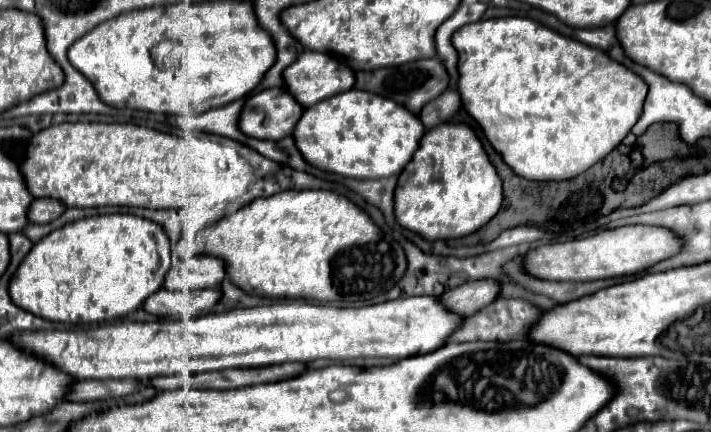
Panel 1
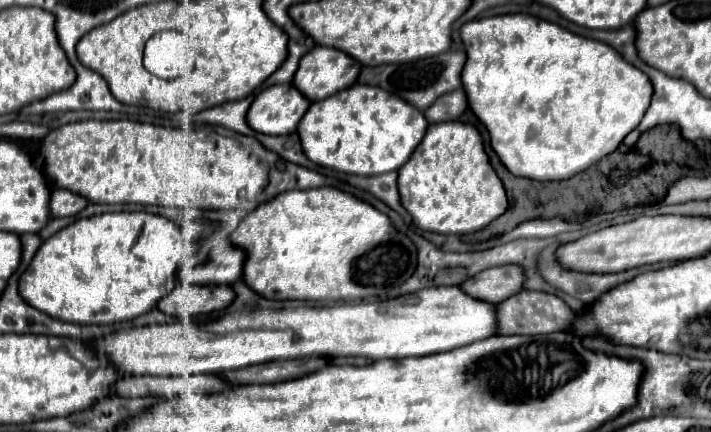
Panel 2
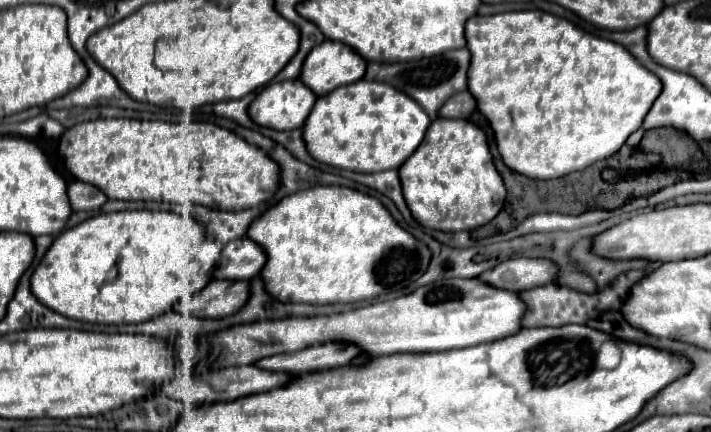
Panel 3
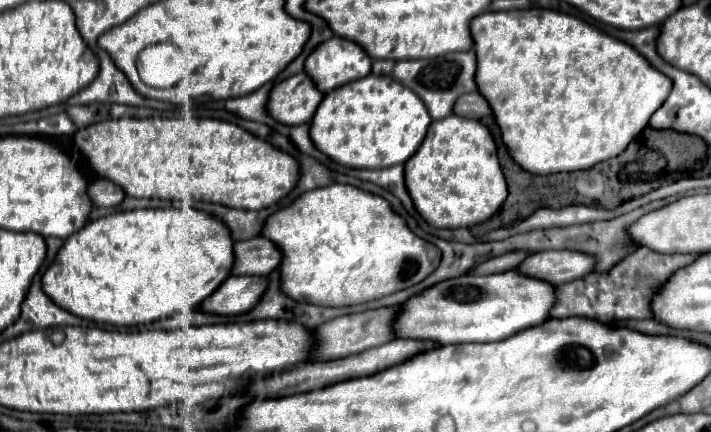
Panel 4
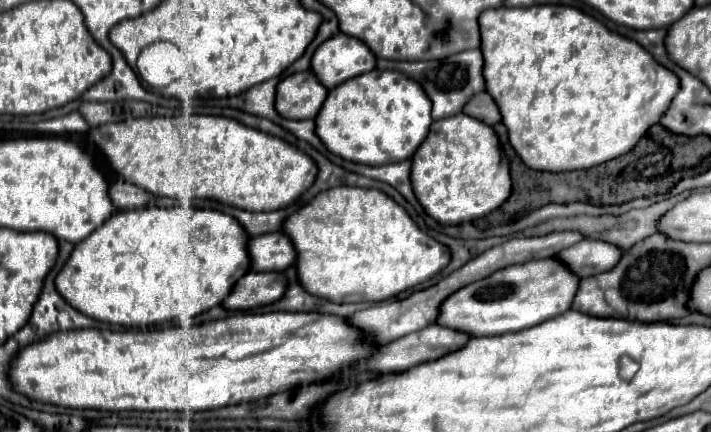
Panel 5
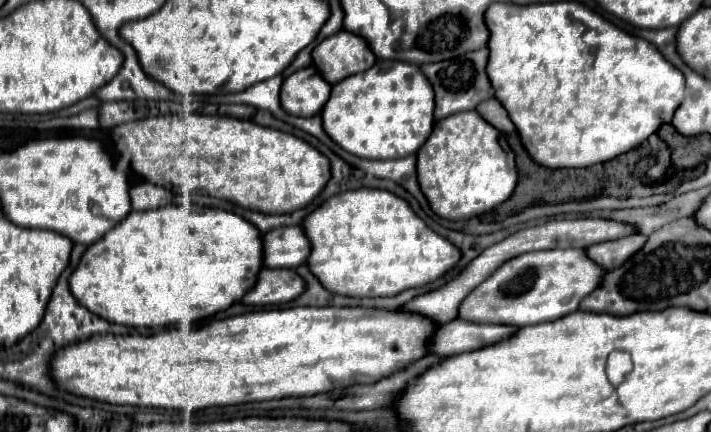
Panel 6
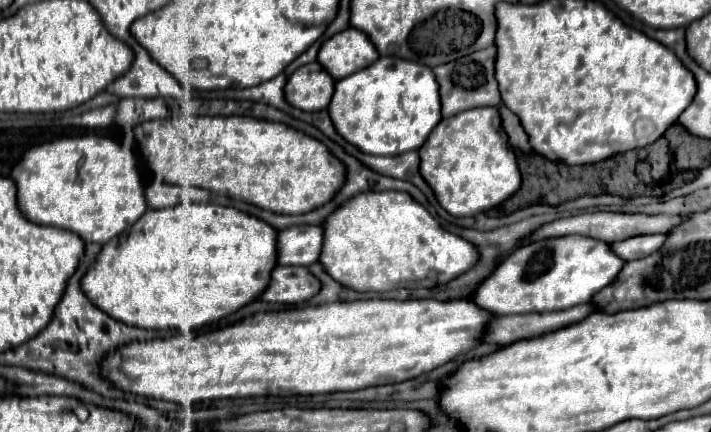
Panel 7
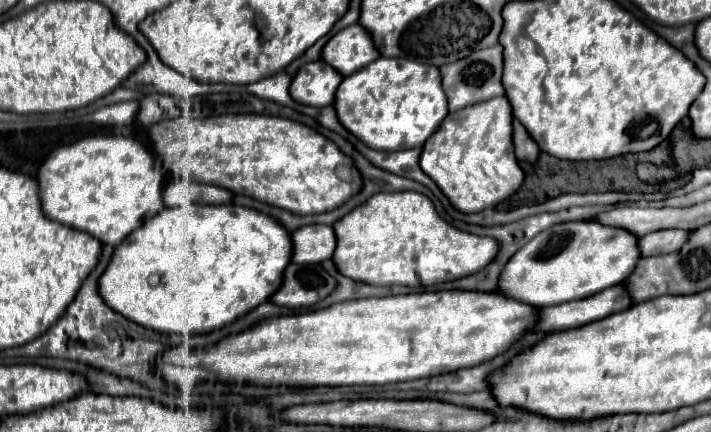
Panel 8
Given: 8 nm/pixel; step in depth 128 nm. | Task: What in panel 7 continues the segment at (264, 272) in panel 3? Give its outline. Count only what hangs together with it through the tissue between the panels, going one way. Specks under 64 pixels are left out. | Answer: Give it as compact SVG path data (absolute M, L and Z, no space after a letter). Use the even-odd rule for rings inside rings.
M362 192L336 208L324 222L324 252L320 264L342 286L356 292L388 292L398 288L430 288L446 284L476 264L476 248L464 238L454 236L440 228L440 224L406 192Z

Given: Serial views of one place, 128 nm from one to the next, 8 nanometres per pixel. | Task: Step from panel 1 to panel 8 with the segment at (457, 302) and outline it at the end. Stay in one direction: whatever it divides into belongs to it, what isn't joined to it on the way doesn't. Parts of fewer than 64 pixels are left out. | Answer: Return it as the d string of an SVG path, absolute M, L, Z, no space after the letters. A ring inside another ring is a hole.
M658 230L650 232L644 238L638 238L640 256L658 256L678 252L688 238L686 230Z

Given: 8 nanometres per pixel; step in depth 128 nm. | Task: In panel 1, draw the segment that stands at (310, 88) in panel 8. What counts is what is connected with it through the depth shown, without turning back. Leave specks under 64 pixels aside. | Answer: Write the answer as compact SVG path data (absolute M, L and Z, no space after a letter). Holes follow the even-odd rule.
M268 88L250 96L240 112L240 130L258 140L290 136L302 116L302 106L286 88Z

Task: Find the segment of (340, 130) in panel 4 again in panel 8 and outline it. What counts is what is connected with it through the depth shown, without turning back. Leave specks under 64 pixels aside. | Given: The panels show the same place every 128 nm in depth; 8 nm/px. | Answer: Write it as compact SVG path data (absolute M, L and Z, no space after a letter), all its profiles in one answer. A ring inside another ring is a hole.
M378 58L360 72L346 76L334 102L340 106L344 102L342 118L338 110L336 114L348 132L368 148L386 152L422 146L448 114L438 68L408 58Z

